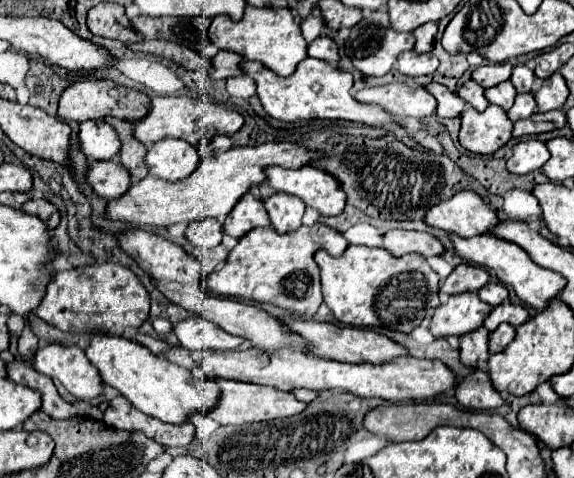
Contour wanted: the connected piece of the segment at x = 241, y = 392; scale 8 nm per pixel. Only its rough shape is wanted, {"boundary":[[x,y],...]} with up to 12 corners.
{"boundary":[[215,380],[219,424],[267,422],[301,414],[293,394]]}

